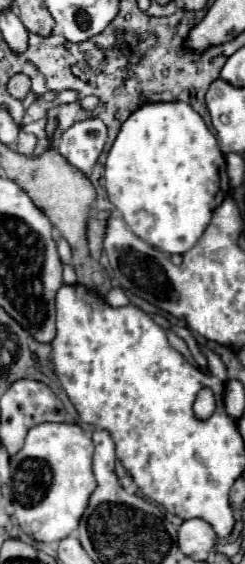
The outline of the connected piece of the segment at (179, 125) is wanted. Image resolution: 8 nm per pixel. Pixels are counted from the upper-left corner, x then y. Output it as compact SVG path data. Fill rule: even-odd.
M155 101L143 103L135 109L121 125L107 155L105 179L109 201L121 213L131 231L145 243L171 255L183 255L199 241L211 221L213 209L227 197L229 191L225 157L219 151L215 135L207 129L201 115L183 101Z

